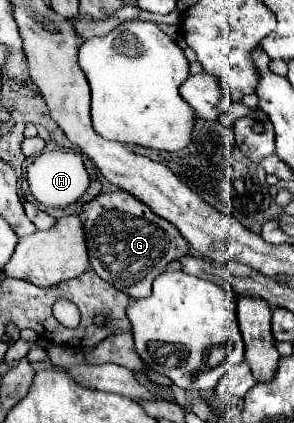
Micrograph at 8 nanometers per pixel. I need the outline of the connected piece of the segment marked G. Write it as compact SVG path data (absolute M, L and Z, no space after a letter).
M126 191L102 193L90 203L84 203L82 215L86 217L84 233L90 255L90 265L96 275L110 281L116 289L126 291L130 297L148 297L152 293L152 281L164 267L188 253L190 245L180 231L166 219L152 213L136 197Z

